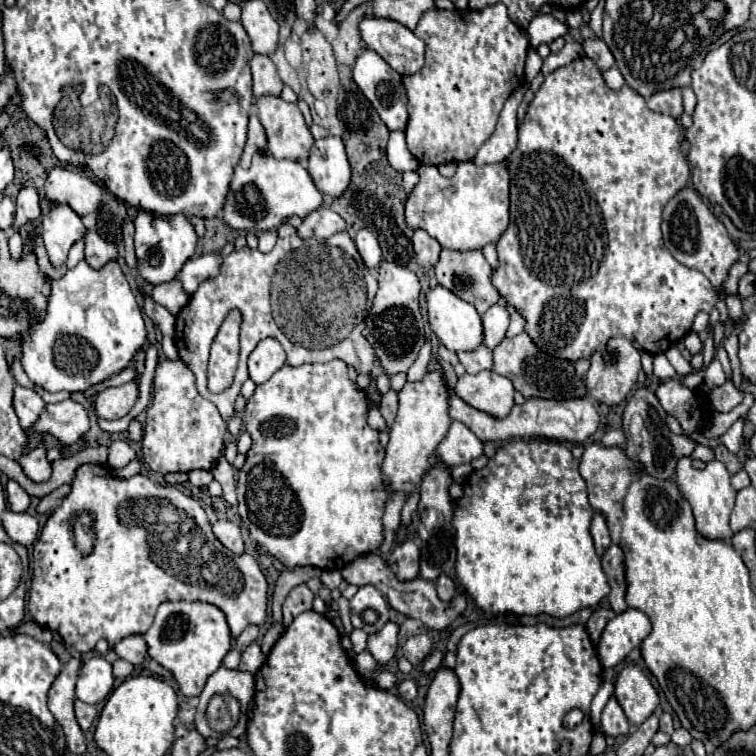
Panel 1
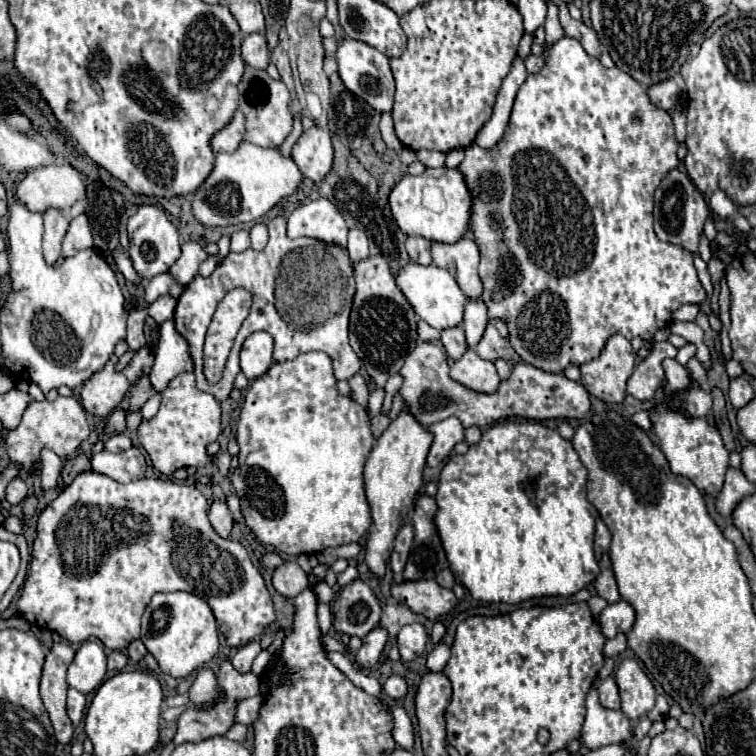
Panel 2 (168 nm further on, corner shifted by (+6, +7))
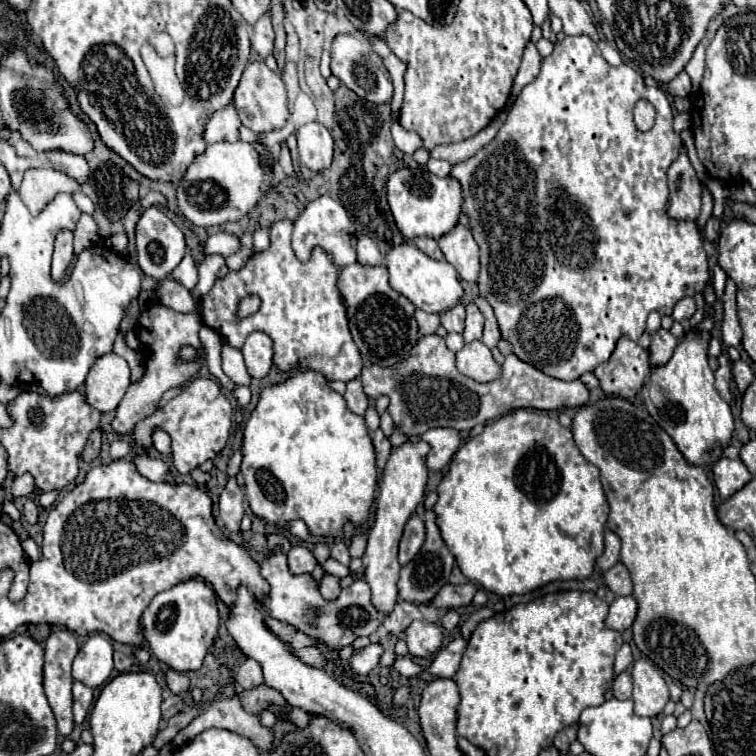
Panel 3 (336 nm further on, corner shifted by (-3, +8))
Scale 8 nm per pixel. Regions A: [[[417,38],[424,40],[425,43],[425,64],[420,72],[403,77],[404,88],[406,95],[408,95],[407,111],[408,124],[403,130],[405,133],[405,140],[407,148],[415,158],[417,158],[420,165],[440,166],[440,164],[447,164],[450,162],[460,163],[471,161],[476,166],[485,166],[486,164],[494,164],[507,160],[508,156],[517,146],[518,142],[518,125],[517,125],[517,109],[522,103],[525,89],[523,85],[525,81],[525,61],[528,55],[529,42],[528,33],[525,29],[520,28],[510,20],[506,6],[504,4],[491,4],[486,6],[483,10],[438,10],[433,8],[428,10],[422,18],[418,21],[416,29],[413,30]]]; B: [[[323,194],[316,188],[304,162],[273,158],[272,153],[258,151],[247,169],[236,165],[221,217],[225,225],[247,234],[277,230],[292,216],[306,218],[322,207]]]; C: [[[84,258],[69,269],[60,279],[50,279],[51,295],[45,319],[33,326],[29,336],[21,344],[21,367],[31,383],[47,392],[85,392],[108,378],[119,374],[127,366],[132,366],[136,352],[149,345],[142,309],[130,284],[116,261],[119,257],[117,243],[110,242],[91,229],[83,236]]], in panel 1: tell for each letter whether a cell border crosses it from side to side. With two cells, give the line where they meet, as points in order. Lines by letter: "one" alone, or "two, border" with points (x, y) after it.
A: two, border (522, 87), (518, 87), (505, 100), (499, 112), (494, 130), (475, 152), (471, 161)
B: one
C: two, border (85, 260), (93, 269), (101, 268), (108, 261), (115, 261)

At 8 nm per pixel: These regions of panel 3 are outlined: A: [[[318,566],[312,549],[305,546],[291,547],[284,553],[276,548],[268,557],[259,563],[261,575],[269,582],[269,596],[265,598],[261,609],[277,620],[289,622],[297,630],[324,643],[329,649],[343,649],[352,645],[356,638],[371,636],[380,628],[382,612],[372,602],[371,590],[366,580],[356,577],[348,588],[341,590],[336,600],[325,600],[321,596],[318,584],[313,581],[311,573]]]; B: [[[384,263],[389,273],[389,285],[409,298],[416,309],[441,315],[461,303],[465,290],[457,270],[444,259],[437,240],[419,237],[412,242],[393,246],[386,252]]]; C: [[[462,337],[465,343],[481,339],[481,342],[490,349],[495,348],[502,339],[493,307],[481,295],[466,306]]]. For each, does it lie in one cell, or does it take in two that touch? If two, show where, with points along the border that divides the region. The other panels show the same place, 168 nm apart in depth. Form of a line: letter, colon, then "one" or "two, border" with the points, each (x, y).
A: two, border (286, 553), (286, 563), (291, 573), (310, 574)
B: two, border (410, 242), (430, 257), (444, 259)
C: two, border (472, 302), (484, 318), (481, 338)

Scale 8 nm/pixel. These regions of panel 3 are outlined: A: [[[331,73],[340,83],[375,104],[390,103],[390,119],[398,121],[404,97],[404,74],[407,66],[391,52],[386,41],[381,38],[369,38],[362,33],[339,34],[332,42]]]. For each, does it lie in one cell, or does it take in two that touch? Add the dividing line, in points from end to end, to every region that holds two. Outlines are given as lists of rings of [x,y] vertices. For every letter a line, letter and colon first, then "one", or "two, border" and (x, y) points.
A: two, border (370, 38), (372, 47), (380, 57), (392, 82), (393, 93), (390, 102)

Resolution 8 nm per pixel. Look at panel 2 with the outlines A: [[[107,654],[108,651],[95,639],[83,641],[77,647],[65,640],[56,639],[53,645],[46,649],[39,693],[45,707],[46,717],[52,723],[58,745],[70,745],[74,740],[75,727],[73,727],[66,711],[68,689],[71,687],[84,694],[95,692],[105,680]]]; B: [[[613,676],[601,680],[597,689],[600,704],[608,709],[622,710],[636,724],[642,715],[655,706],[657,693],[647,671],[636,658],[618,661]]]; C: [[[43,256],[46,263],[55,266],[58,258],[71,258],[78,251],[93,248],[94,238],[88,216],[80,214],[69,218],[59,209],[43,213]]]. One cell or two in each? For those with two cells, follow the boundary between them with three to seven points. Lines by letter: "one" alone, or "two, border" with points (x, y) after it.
A: two, border (76, 647), (74, 656), (66, 669), (66, 682), (69, 687)
B: two, border (614, 675), (618, 692), (621, 709)
C: two, border (70, 219), (60, 243), (61, 255)

